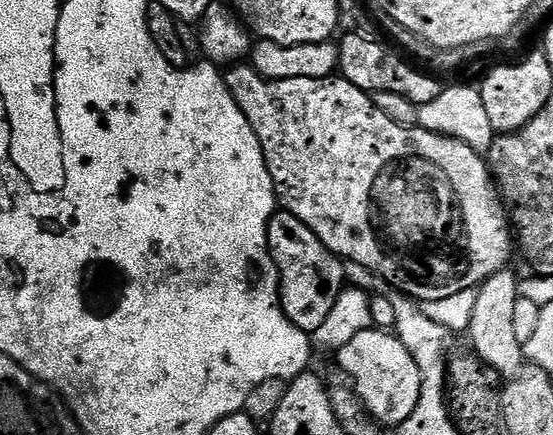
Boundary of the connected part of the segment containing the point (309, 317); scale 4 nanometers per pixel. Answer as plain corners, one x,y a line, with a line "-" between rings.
284,209
272,214
269,220
267,247
279,273
279,303
283,305
285,316
304,334
314,335
345,288
344,259
325,248
309,227

